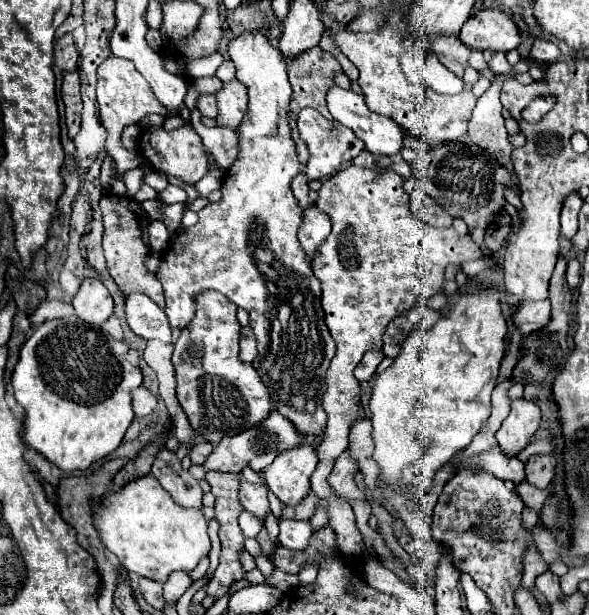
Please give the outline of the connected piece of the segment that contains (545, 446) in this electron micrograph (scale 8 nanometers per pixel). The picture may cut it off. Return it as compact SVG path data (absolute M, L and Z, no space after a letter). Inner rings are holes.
M550 439L534 441L532 445L528 445L528 447L526 447L526 449L524 449L524 451L518 455L518 459L520 459L522 463L526 463L530 455L536 455L536 453L552 453L552 449L554 449L554 443L552 443Z

